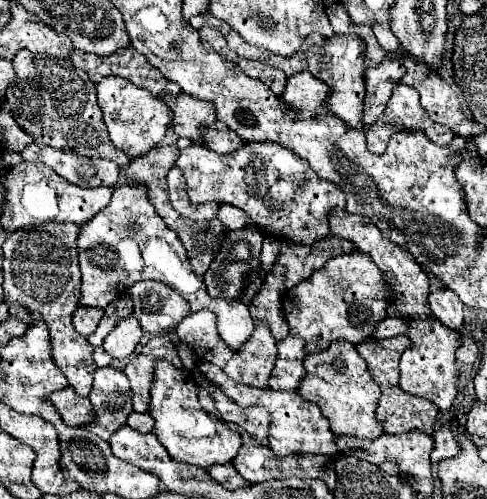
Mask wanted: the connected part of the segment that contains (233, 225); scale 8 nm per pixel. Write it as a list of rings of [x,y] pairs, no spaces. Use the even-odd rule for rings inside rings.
[[[226,203],[218,205],[216,219],[220,219],[222,225],[226,225],[226,229],[244,229],[244,227],[252,225],[250,217],[246,217],[246,213],[242,213],[242,209],[238,209],[234,205],[226,205]]]

